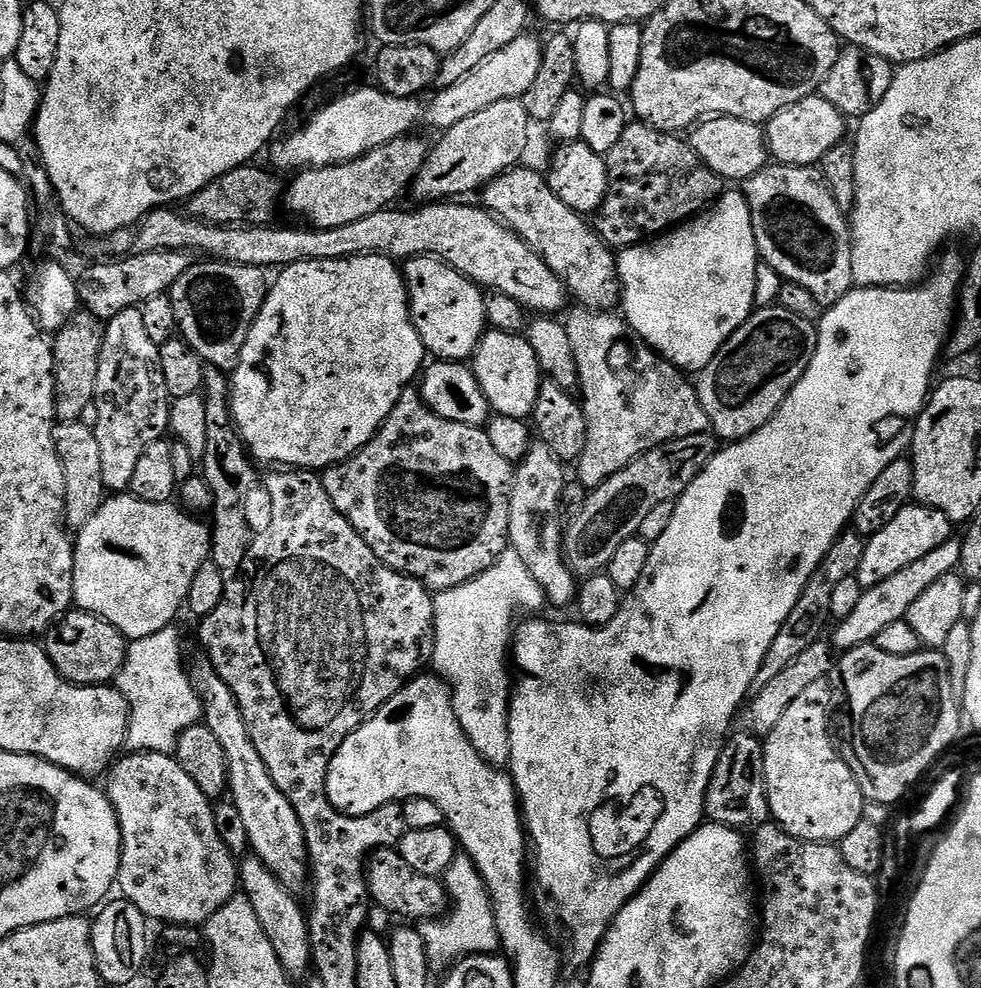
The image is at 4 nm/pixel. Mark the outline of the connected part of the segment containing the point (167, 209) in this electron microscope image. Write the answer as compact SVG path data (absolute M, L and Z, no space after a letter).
M428 202L420 208L417 212L399 212L399 207L389 206L384 208L378 214L366 214L366 218L358 218L358 222L346 222L346 226L330 226L329 228L313 228L311 226L300 226L304 228L276 228L277 226L269 226L266 224L249 224L247 226L229 226L227 224L208 224L205 220L198 220L191 214L185 214L183 211L175 212L177 209L172 206L165 206L163 208L155 208L150 210L143 218L140 219L139 223L135 227L123 228L117 232L113 232L111 236L107 237L106 244L113 253L111 254L116 258L123 258L135 251L137 252L153 252L154 250L170 249L171 252L182 252L185 254L191 254L192 251L197 248L201 252L201 257L211 258L213 260L226 260L230 264L245 264L246 266L254 266L255 268L262 268L265 270L283 269L285 266L290 264L297 264L303 260L341 260L346 256L362 256L365 254L379 254L381 256L390 256L397 262L403 262L405 260L411 260L413 256L434 256L437 260L444 261L445 264L451 264L454 270L458 270L468 280L473 280L475 284L479 284L481 289L493 290L496 292L502 292L504 294L510 294L510 298L514 298L523 304L525 309L532 310L537 308L535 311L540 314L556 314L560 307L563 306L567 300L570 300L570 293L567 288L564 287L564 283L550 270L550 266L546 266L546 262L543 260L538 253L535 252L529 246L519 234L512 231L503 220L492 215L487 208L483 206L477 206L475 208L472 204L464 204L468 202Z

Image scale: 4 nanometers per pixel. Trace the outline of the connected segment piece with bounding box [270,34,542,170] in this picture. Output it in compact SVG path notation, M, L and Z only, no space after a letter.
M531 34L514 38L514 42L490 54L490 58L478 62L478 66L474 66L470 74L458 78L458 82L443 85L439 89L441 92L433 91L432 101L425 108L415 96L389 96L378 86L352 88L342 93L337 100L330 101L325 108L318 109L297 132L289 136L281 135L271 145L272 160L277 164L277 169L291 170L343 164L347 160L356 160L386 142L409 135L415 129L412 127L423 116L426 123L433 124L439 130L453 128L462 122L462 118L470 118L470 114L478 114L478 110L486 110L486 106L494 106L494 102L523 98L526 90L530 90L530 82L534 82L534 77L538 75L541 51L541 41L536 41Z

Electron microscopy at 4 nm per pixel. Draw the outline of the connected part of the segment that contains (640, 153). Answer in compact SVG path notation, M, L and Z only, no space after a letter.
M632 122L626 130L622 130L622 138L618 138L618 143L614 145L614 150L610 150L606 157L608 166L608 193L604 199L604 205L595 213L594 227L596 232L608 243L609 248L613 250L623 250L629 248L631 244L639 244L659 233L667 232L673 226L679 226L685 220L691 220L693 216L704 211L709 207L725 191L725 181L714 170L710 170L710 166L702 159L691 146L687 139L681 138L679 135L671 132L659 132L651 124L643 122Z

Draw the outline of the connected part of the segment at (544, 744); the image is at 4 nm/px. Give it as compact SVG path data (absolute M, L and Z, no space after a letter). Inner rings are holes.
M947 252L939 257L941 260L936 273L934 268L922 286L856 286L821 315L814 358L810 358L810 366L802 374L800 381L790 390L769 424L762 426L745 440L721 447L697 474L694 482L690 482L690 486L675 501L676 509L674 518L670 518L670 526L666 526L662 538L658 538L651 545L650 562L646 562L646 570L642 570L638 586L634 586L631 592L621 599L618 614L614 614L614 618L606 622L606 626L591 628L588 624L579 622L559 624L556 620L528 618L524 625L521 623L515 629L514 664L515 667L516 664L520 667L524 677L515 681L508 706L510 758L507 767L510 769L516 792L520 795L524 827L530 841L530 864L531 867L532 864L536 867L536 888L544 895L544 912L548 916L557 916L561 926L572 935L572 952L578 963L591 965L612 919L643 888L660 863L700 827L705 819L706 790L710 786L714 766L724 748L724 741L733 731L732 719L735 718L740 703L749 697L752 680L766 658L766 650L770 650L774 638L778 638L782 622L786 622L790 610L794 610L794 602L798 602L806 582L810 582L814 570L818 570L822 558L830 550L838 534L852 524L856 507L874 478L878 478L878 474L882 474L882 470L886 470L890 462L901 459L909 451L912 430L921 410L928 403L930 389L934 384L932 371L936 368L940 348L942 352L945 347L946 329L953 323L960 284L964 281L965 257L960 257L956 252Z

